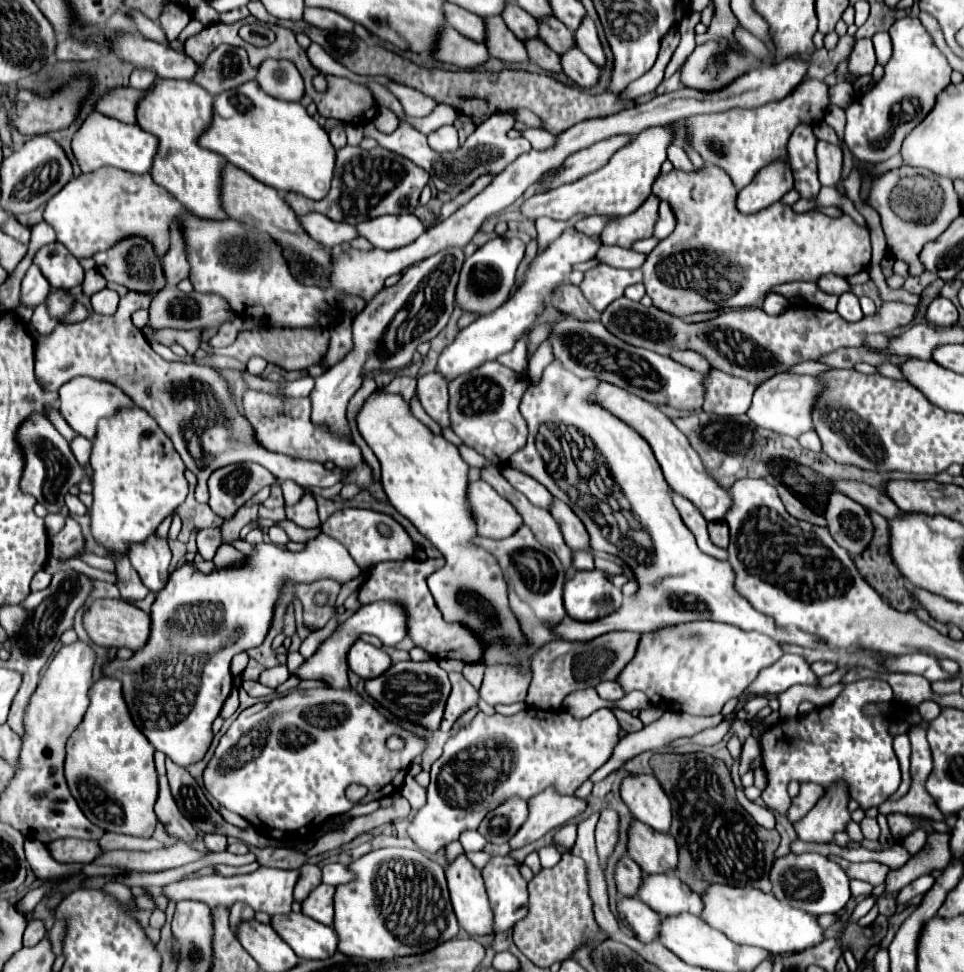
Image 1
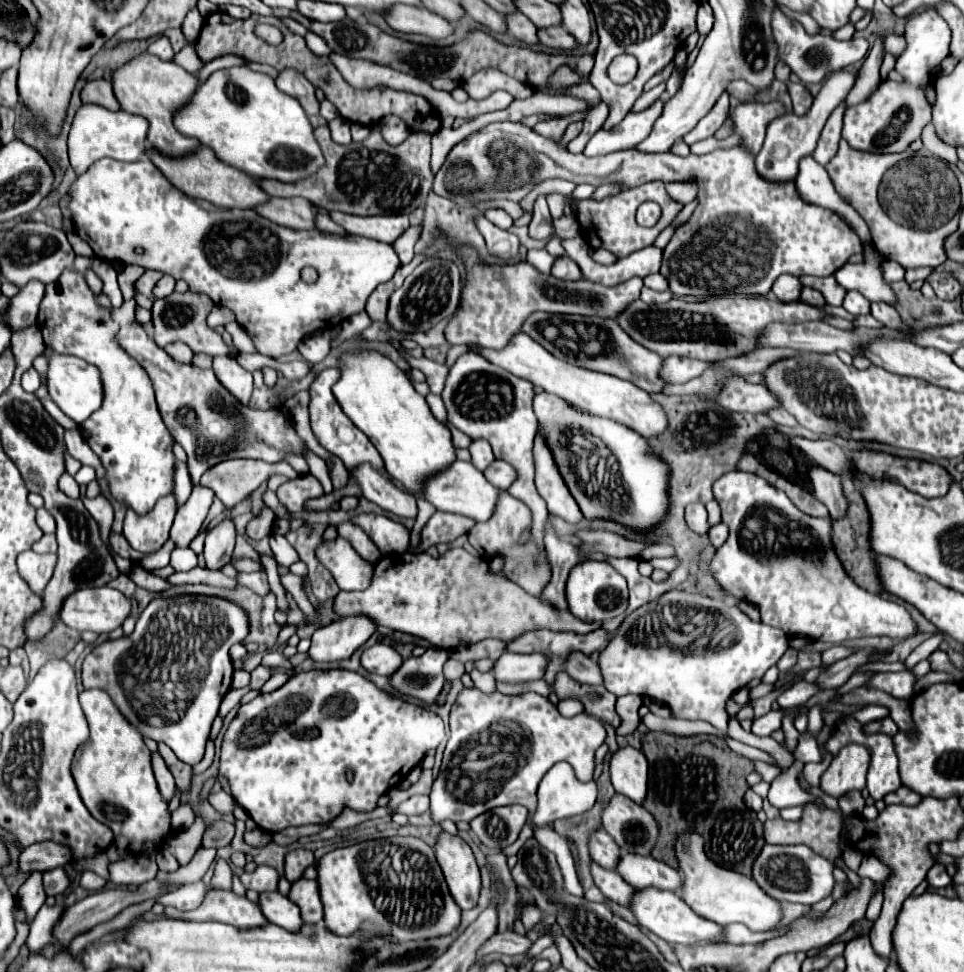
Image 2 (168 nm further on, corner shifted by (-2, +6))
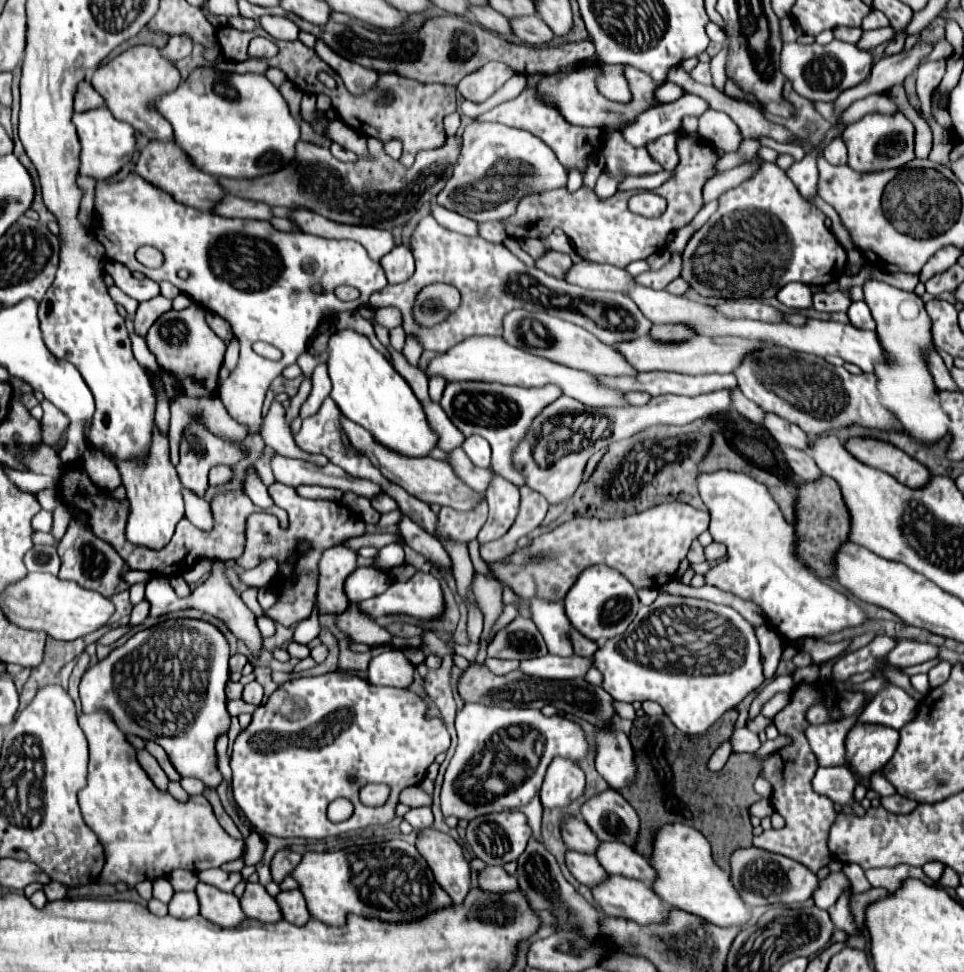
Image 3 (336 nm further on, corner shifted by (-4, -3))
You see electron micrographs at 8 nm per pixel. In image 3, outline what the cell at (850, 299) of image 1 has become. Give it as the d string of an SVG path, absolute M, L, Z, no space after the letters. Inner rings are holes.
M854 302L848 308L848 316L850 316L852 326L856 326L856 328L862 328L862 330L874 330L876 328L876 322L874 322L866 302Z

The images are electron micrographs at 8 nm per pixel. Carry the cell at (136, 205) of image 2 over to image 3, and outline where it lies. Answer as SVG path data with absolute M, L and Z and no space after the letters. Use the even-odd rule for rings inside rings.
M134 172L122 182L110 184L100 180L96 184L94 208L100 216L96 236L104 244L108 260L138 270L156 282L172 282L198 304L230 322L234 336L240 340L240 360L236 370L222 382L218 396L228 414L248 428L248 436L260 430L262 402L270 382L306 352L316 322L328 314L368 304L368 296L388 284L380 262L372 262L366 250L352 240L324 240L304 232L280 232L264 220L238 220L200 212L142 182ZM146 244L162 250L166 258L162 268L150 270L134 258L136 250ZM180 268L190 272L186 280L176 276ZM314 284L320 284L320 294L312 292ZM340 284L358 288L360 298L354 302L338 300L334 290ZM258 340L282 350L282 360L272 362L258 356L252 350L252 344Z

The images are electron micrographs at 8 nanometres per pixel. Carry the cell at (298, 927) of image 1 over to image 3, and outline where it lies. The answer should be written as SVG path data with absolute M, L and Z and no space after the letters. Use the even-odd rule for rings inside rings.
M246 884L246 890L240 898L240 906L248 918L256 918L260 922L278 922L282 914L276 906L276 900L264 890L262 884Z

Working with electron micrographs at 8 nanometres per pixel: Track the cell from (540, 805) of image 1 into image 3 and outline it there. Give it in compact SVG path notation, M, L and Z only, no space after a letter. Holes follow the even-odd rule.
M554 758L546 770L546 778L540 790L542 806L562 808L582 796L584 772L582 768L566 758Z

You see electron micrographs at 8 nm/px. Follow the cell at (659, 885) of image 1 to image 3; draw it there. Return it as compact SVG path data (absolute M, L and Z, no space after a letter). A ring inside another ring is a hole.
M600 842L594 856L608 874L624 874L646 884L650 884L656 878L648 860L622 842Z

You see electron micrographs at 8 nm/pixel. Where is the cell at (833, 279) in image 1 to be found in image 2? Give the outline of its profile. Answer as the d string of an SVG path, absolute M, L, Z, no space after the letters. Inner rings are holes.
M872 241L866 245L866 261L864 263L860 263L860 265L848 263L842 269L838 269L834 273L834 277L846 291L854 289L854 291L862 293L868 301L892 303L896 299L878 269L878 261L872 255Z

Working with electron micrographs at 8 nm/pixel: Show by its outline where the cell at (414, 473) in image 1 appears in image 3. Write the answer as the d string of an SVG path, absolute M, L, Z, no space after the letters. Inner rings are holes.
M350 328L336 330L328 340L328 362L326 364L328 364L328 372L330 372L330 380L332 380L330 398L336 402L336 406L340 408L340 412L346 418L364 426L366 430L370 430L374 434L374 438L378 442L382 442L384 446L388 446L400 454L428 456L428 452L436 446L438 436L430 430L430 426L424 418L424 410L422 410L418 398L412 394L408 382L394 370L394 366L386 360L386 356L370 344L370 340L364 334L358 334L356 330L350 330Z

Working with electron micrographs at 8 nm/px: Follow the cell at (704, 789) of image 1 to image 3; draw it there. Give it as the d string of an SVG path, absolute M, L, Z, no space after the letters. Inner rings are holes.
M736 708L726 712L712 728L708 728L700 736L688 736L688 734L680 732L666 714L636 716L636 720L632 722L632 730L630 730L630 742L634 748L634 760L636 760L636 772L638 774L636 774L634 784L620 790L620 794L630 802L630 806L636 810L636 814L640 818L640 830L638 830L636 846L634 846L634 850L638 854L650 858L652 836L654 836L652 832L654 832L654 828L658 828L660 824L666 824L666 822L684 822L684 824L700 830L712 846L714 862L726 872L728 872L728 858L730 858L732 850L752 846L752 824L750 824L750 816L748 816L748 806L752 802L760 800L760 796L754 792L752 784L758 778L762 760L754 760L752 754L732 754L728 758L724 770L720 770L720 772L708 772L706 770L706 762L712 756L712 752L722 742L726 742L730 738L730 734L734 730L736 716L738 716Z

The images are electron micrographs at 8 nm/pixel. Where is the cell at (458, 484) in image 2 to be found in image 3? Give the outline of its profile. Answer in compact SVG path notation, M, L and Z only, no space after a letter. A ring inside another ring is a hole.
M340 416L340 424L342 424L344 434L350 440L350 446L354 450L358 450L360 454L364 454L384 474L384 478L402 486L404 490L408 490L412 496L424 500L426 504L440 504L440 506L452 506L456 510L470 510L472 506L476 506L476 502L480 502L482 494L468 490L468 486L464 486L456 478L456 474L452 474L452 468L446 462L434 460L428 456L412 458L412 456L398 454L398 452L382 446L380 442L376 442L376 438L372 438L372 434L368 434L368 430L364 430L362 426L356 426L356 422L348 422L348 418L344 418L344 416Z

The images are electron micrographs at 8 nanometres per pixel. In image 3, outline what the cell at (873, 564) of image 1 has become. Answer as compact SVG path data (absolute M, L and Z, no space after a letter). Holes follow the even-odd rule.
M824 474L814 482L798 484L794 508L796 508L794 528L798 538L794 552L810 570L814 570L814 574L832 578L832 556L836 554L836 548L848 540L848 530L850 530L848 510L844 506L838 484Z

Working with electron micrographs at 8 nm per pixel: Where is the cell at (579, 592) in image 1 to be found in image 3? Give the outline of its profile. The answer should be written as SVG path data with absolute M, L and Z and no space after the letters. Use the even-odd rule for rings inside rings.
M596 564L592 568L586 568L564 598L564 610L568 614L570 624L580 634L584 634L594 642L606 642L608 638L622 634L634 620L638 608L640 600L636 588L624 574L606 564Z

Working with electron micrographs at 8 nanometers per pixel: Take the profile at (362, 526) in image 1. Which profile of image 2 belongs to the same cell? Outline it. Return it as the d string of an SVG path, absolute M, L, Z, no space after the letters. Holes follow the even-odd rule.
M360 513L350 521L370 537L382 555L406 553L410 547L410 531L398 521L374 513Z

